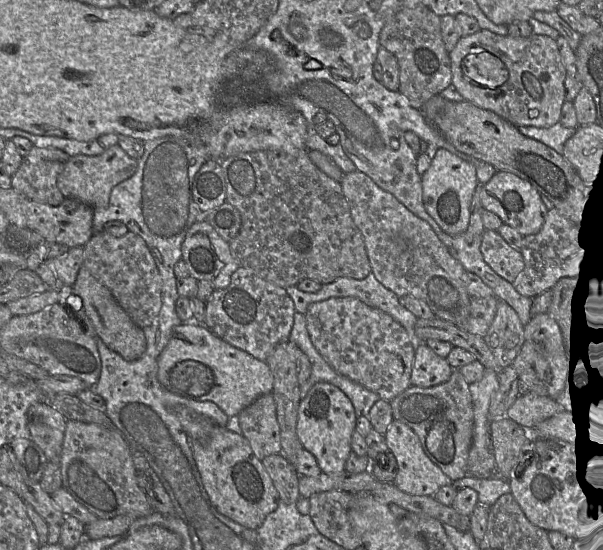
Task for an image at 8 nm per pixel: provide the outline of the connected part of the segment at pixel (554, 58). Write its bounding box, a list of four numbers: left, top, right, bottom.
[449,29,567,127]

